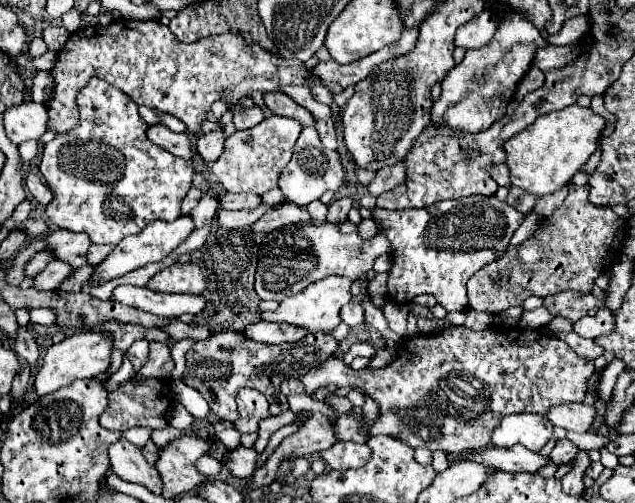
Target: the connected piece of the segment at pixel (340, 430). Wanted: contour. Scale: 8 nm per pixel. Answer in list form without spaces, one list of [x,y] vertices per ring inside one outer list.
[[[343,414],[335,424],[335,436],[337,436],[337,440],[351,440],[357,444],[365,444],[367,436],[359,434],[361,426],[363,426],[363,422],[357,422],[349,414]]]

